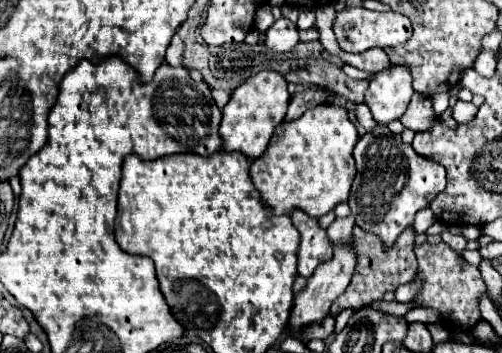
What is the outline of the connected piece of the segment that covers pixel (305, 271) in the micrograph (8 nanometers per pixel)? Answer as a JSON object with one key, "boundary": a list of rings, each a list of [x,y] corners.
{"boundary":[[[294,209],[290,213],[292,223],[300,231],[300,249],[298,249],[298,273],[302,277],[310,277],[312,271],[332,257],[332,245],[326,235],[326,231],[318,225],[318,221],[312,221],[302,209]]]}

